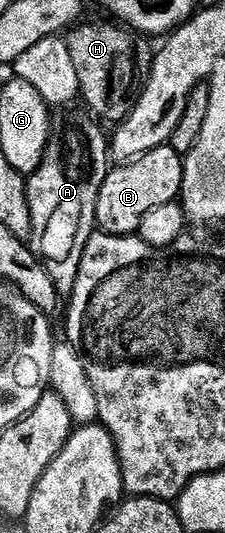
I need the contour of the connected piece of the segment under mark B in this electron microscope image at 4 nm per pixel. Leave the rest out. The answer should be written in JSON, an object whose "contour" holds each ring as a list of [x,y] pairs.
{"contour":[[[171,144],[159,145],[141,157],[109,168],[96,200],[96,229],[115,237],[139,234],[142,219],[146,219],[154,207],[171,205],[179,198],[183,174],[183,156],[174,151]]]}

